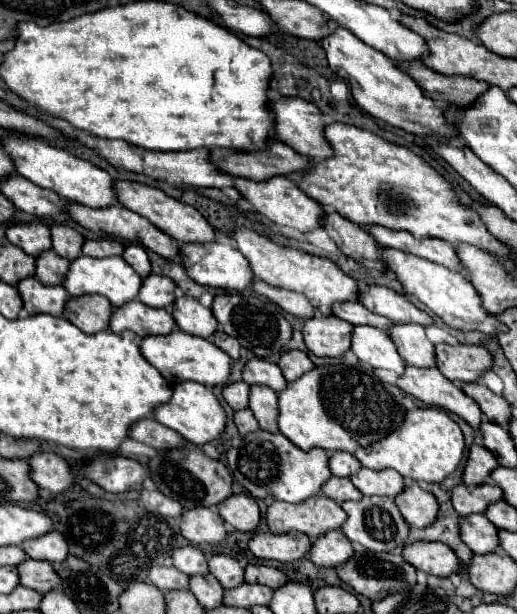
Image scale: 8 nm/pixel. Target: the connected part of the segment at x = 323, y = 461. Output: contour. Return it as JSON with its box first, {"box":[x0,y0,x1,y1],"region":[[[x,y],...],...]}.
{"box":[227,431,329,503],"region":[[[255,431],[253,435],[245,435],[241,447],[231,447],[227,453],[231,475],[249,491],[251,497],[285,503],[303,503],[309,497],[321,493],[321,487],[329,481],[329,455],[325,449],[301,451],[281,433]]]}

